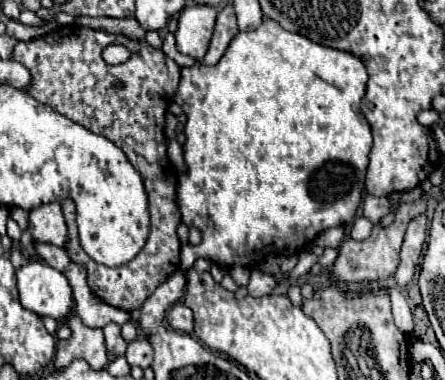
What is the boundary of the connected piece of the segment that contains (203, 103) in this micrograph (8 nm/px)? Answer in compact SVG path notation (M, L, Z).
M263 19L263 23L255 31L239 31L233 41L229 43L225 55L221 61L213 67L205 67L203 63L197 63L193 67L181 69L181 81L179 89L173 97L177 105L183 107L183 113L187 115L185 123L185 135L187 141L183 145L185 149L185 163L187 163L187 175L179 175L179 187L177 187L177 205L183 215L183 223L189 227L199 227L203 231L203 241L199 245L183 245L181 247L181 269L187 271L193 267L197 259L207 259L213 263L223 263L227 267L243 265L243 267L255 267L265 253L283 251L283 249L305 249L315 241L315 237L337 225L347 225L353 221L355 211L361 203L361 189L367 173L369 163L369 151L371 151L371 127L367 119L363 119L361 113L361 99L367 91L367 69L365 63L349 53L339 51L333 47L319 45L299 33L285 31L279 23L273 19Z

